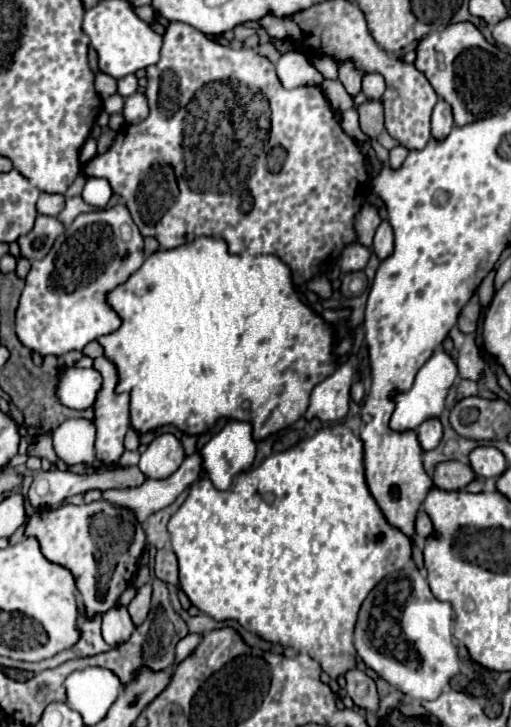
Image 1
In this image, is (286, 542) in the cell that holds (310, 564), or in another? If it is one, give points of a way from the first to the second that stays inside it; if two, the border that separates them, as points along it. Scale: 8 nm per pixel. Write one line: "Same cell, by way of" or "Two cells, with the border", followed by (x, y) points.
Same cell, by way of (305, 555)

